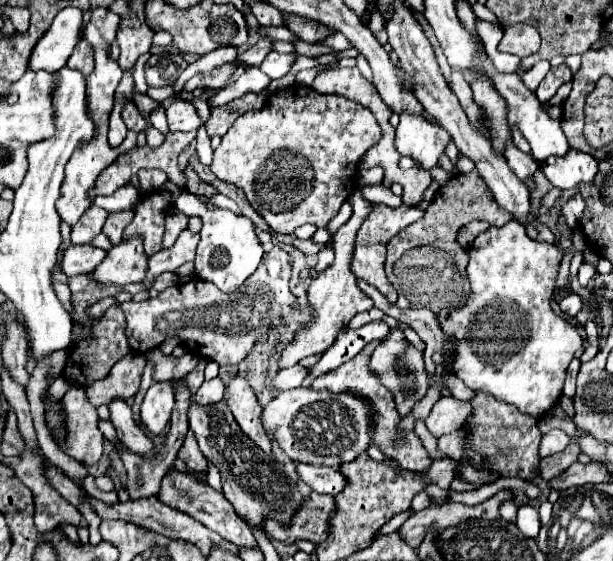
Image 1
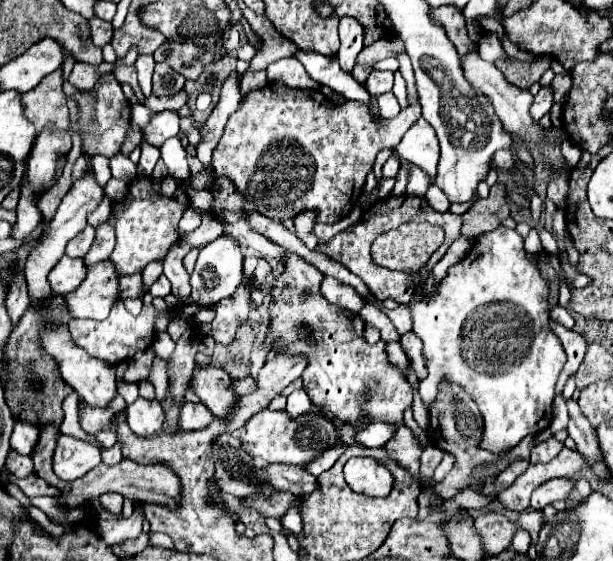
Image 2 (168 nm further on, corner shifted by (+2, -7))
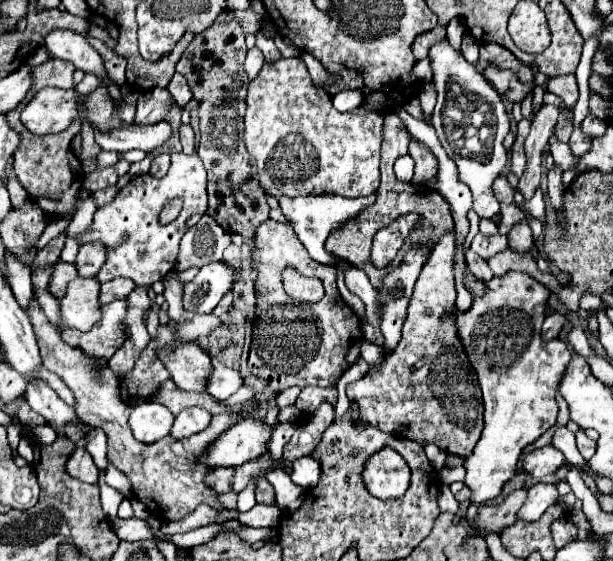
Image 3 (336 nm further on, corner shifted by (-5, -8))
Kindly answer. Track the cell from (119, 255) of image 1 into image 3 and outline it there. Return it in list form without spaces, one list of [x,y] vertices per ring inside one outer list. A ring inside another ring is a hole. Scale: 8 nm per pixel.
[[[76,278],[68,284],[66,296],[60,300],[60,312],[64,320],[64,328],[90,330],[98,316],[102,316],[102,304],[98,302],[100,280],[92,278]]]

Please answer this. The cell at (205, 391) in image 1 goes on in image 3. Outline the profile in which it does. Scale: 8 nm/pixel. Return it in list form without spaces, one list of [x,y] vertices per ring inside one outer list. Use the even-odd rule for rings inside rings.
[[[186,408],[186,412],[180,412],[176,416],[170,434],[174,438],[182,440],[186,436],[192,436],[192,434],[202,432],[210,424],[210,420],[212,420],[212,416],[204,408]]]

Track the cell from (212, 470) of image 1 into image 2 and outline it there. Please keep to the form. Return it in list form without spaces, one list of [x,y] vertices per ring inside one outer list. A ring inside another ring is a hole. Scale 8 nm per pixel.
[[[155,355],[149,374],[149,381],[153,383],[156,392],[156,400],[159,402],[168,390],[167,361]]]

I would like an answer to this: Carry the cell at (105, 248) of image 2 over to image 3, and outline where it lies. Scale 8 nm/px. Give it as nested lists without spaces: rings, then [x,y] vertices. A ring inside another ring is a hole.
[[[98,242],[82,244],[80,252],[76,256],[78,276],[82,276],[82,278],[96,276],[98,268],[102,268],[102,262],[106,262],[106,248],[102,248],[102,244],[98,244]]]

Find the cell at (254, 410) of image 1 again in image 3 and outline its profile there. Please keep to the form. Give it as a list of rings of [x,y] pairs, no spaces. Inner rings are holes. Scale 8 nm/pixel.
[[[196,342],[178,344],[174,350],[160,348],[158,356],[166,364],[168,372],[172,374],[172,380],[180,390],[188,392],[206,392],[202,388],[202,380],[210,376],[210,356],[198,348]]]

